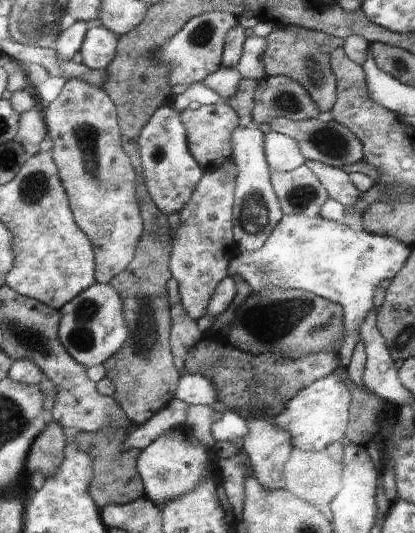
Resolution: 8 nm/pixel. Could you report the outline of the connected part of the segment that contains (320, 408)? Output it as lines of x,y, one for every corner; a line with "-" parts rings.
347,370
345,382
341,380
341,374
334,371
317,380
309,387
297,392
281,415
273,417
273,424
277,428
283,428
292,436
292,443
297,449
305,452
325,452
333,444
346,441
348,422
351,419
352,392
347,388

